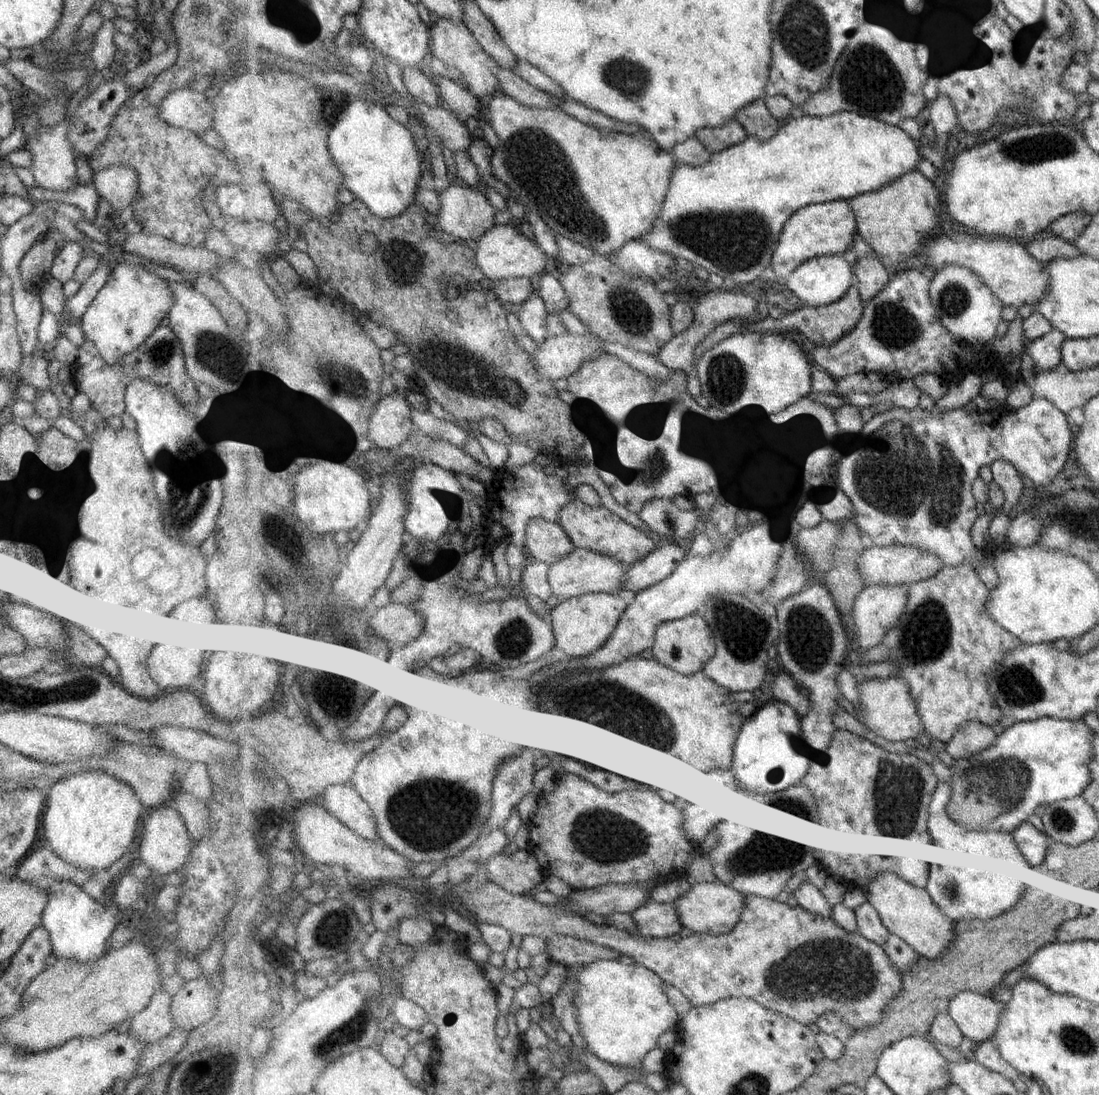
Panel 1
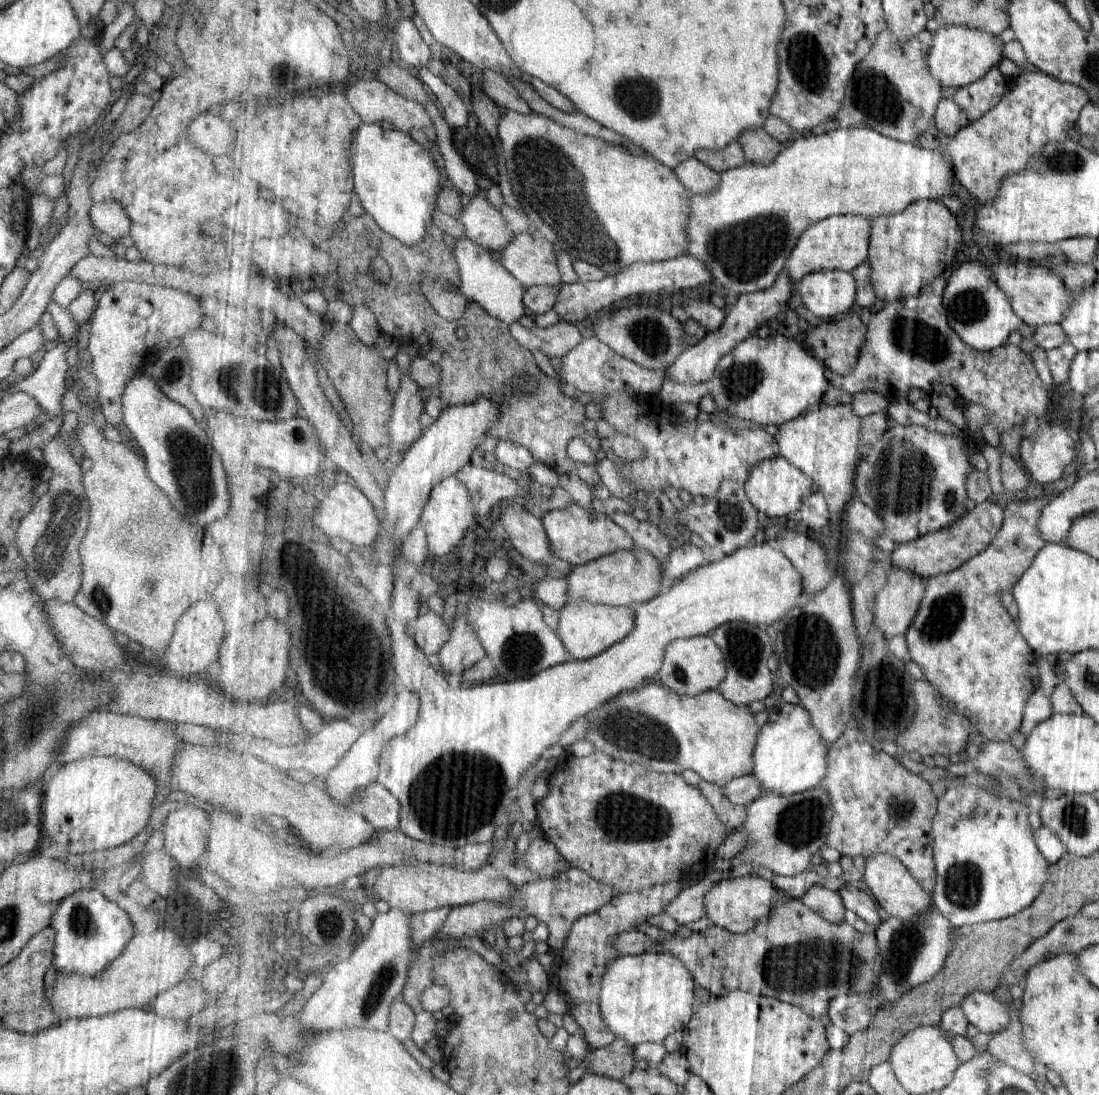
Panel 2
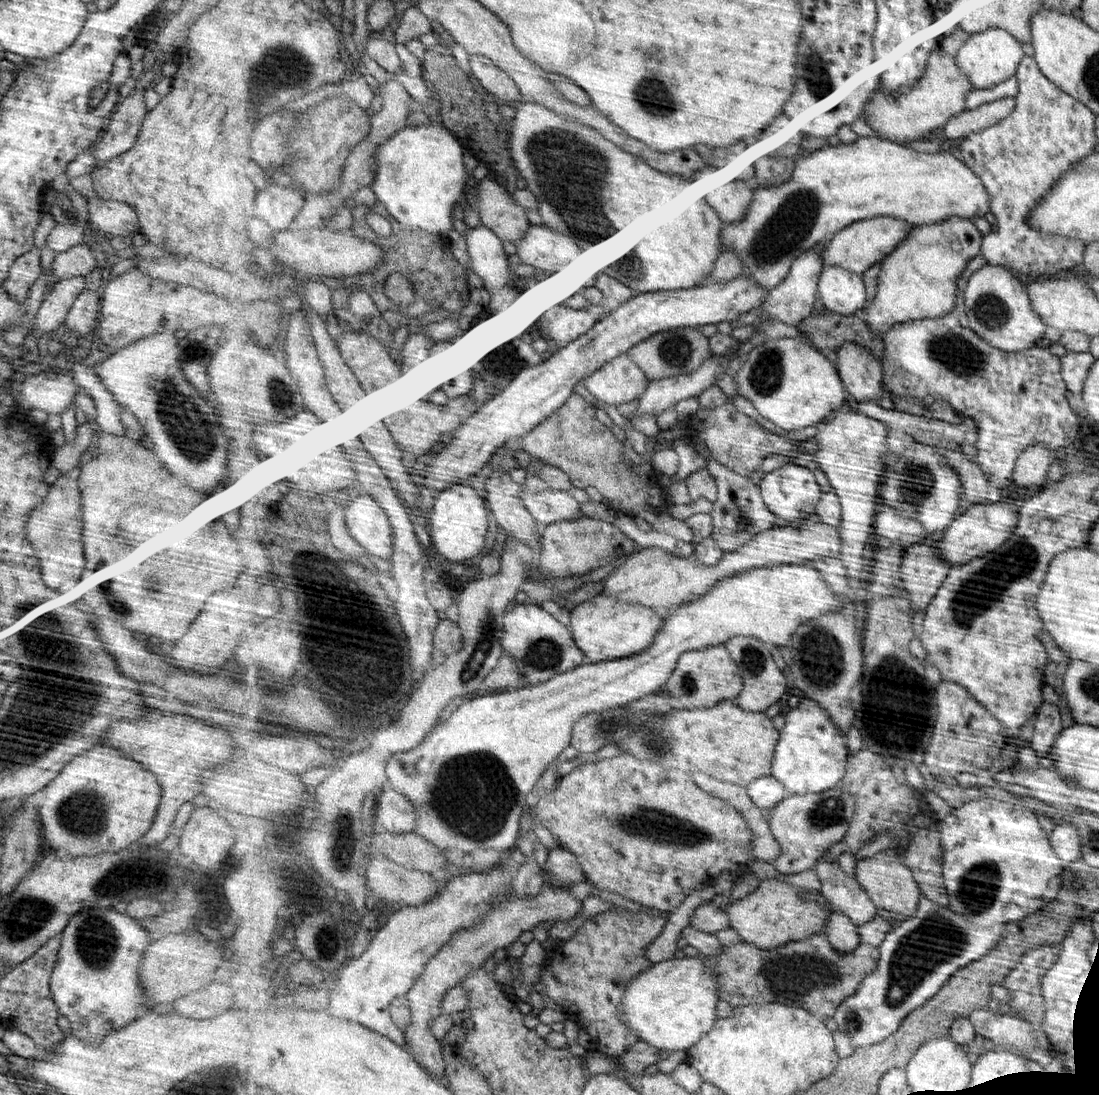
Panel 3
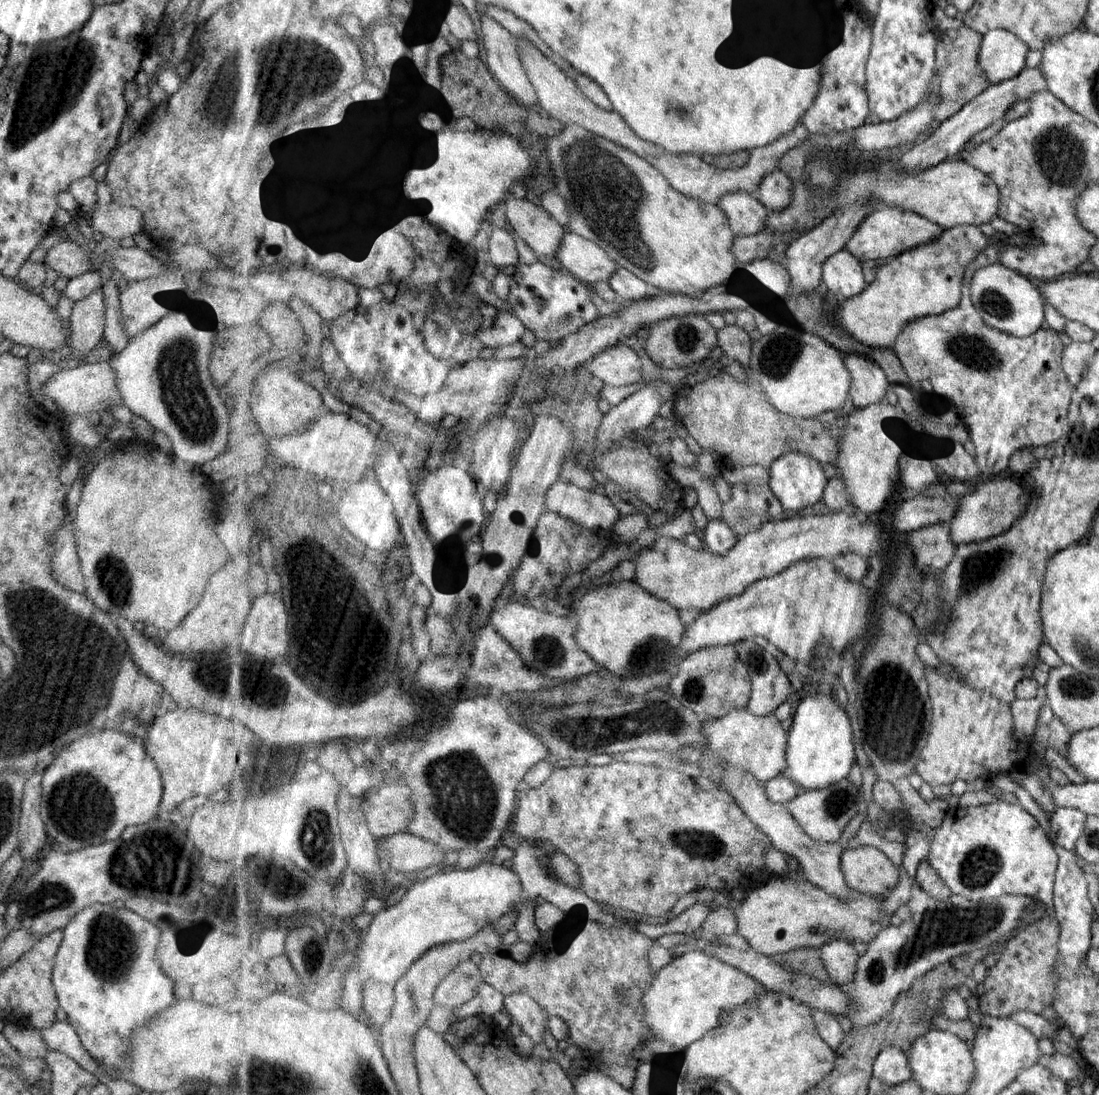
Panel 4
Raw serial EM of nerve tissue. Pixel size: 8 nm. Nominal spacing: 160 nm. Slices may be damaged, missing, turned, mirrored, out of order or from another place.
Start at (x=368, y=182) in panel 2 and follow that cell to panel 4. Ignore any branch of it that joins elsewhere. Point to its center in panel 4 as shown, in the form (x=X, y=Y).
(x=456, y=178)

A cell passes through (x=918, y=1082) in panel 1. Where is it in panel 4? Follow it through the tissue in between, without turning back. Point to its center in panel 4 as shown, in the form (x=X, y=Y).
(x=943, y=1063)

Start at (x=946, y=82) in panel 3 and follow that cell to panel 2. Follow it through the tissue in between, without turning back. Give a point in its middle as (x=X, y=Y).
(x=894, y=92)

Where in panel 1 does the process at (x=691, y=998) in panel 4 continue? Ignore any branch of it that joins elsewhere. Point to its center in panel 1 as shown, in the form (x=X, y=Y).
(x=623, y=1009)

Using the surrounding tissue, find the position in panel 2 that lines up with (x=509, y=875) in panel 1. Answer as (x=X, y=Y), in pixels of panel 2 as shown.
(x=514, y=860)

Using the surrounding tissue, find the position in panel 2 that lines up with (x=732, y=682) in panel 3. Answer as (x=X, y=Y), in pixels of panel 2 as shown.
(x=728, y=675)

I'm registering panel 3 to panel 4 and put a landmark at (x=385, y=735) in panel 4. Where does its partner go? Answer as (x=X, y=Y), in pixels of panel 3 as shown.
(x=411, y=737)

